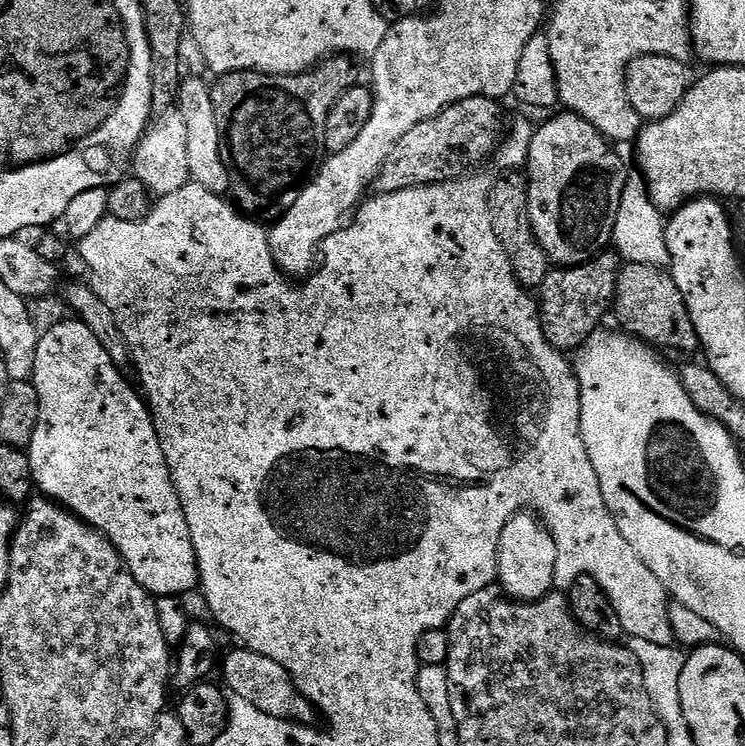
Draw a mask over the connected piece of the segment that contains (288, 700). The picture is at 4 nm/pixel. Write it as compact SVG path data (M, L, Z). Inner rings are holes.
M239 650L232 652L228 657L223 657L222 672L224 668L224 680L227 691L241 696L243 703L250 708L256 708L262 714L273 716L279 720L289 720L298 724L311 725L313 723L314 709L312 703L306 699L296 688L292 675L274 658L266 658L257 652Z

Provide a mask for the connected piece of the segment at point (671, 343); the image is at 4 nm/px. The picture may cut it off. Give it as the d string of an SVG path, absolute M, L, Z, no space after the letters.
M628 264L628 273L618 284L616 304L629 333L635 339L643 340L653 349L673 348L676 352L692 352L699 349L700 338L692 321L686 298L674 282L671 271L662 268L647 268L641 264Z

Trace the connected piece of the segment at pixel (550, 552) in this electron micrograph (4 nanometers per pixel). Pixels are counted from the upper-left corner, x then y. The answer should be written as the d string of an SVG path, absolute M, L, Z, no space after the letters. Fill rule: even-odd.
M521 514L508 523L508 529L500 539L498 580L509 597L516 602L535 602L545 599L553 591L552 583L558 580L560 551L548 525L535 515Z

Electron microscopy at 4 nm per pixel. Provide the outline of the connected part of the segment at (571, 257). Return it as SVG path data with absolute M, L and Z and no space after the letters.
M575 114L556 116L549 124L535 129L528 164L532 168L530 199L532 225L538 242L546 250L553 265L578 268L593 263L607 248L613 247L618 226L618 210L622 206L624 187L628 185L629 169L624 169L617 149L587 120Z

